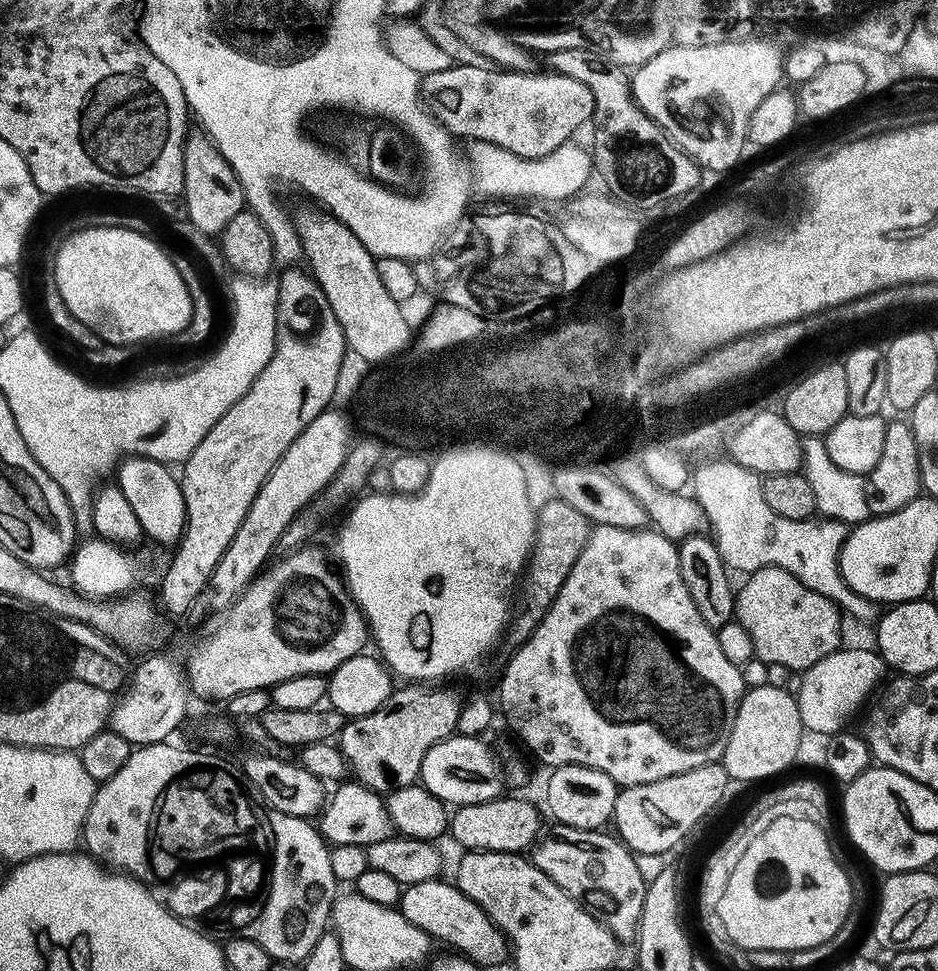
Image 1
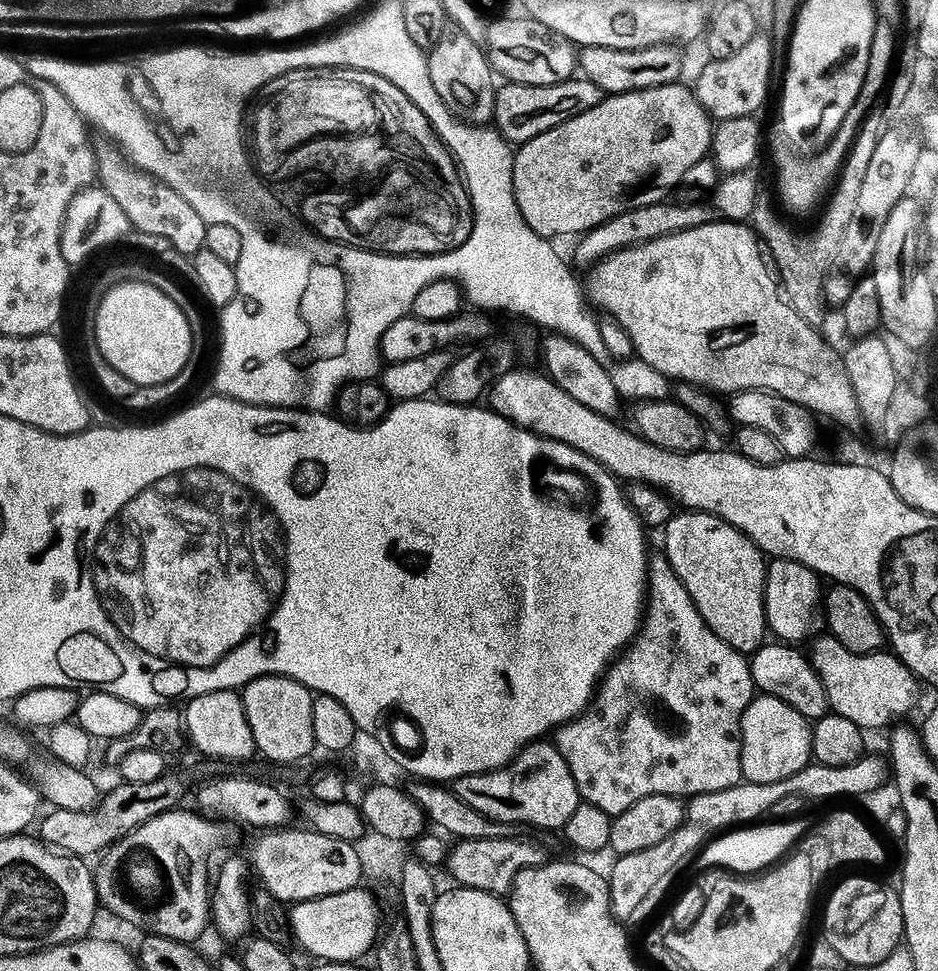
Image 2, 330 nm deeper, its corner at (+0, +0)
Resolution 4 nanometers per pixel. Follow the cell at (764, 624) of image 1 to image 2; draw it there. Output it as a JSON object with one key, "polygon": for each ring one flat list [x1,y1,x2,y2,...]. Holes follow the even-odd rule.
{"polygon":[[830,634,817,635,810,647,812,669,826,690,829,709,835,715,850,718,861,730,887,729,907,717,904,715,915,706,918,681,891,651,851,652]]}

